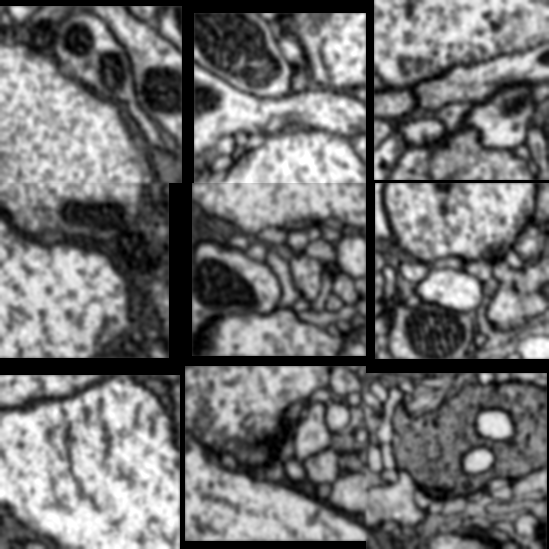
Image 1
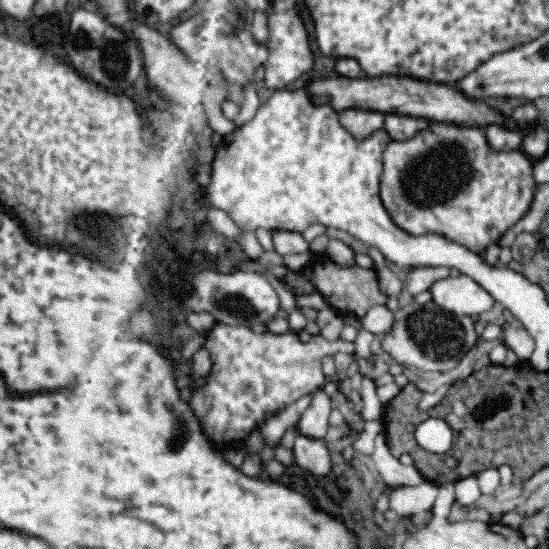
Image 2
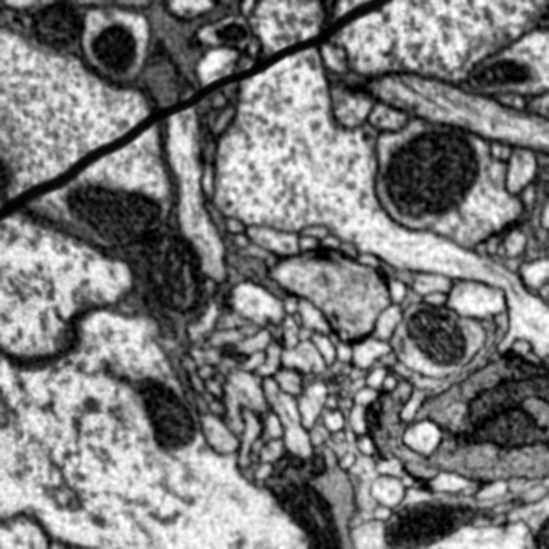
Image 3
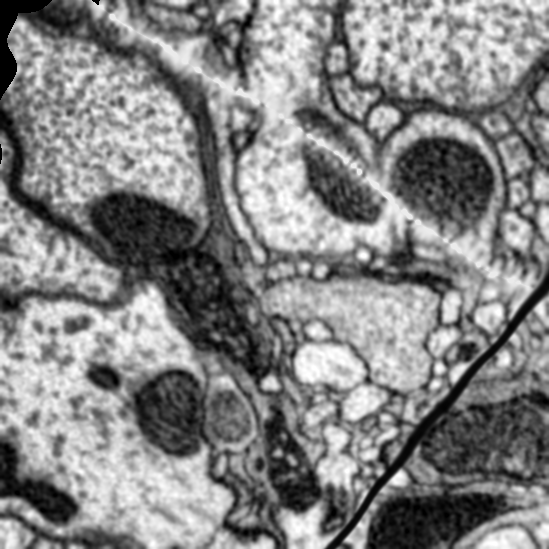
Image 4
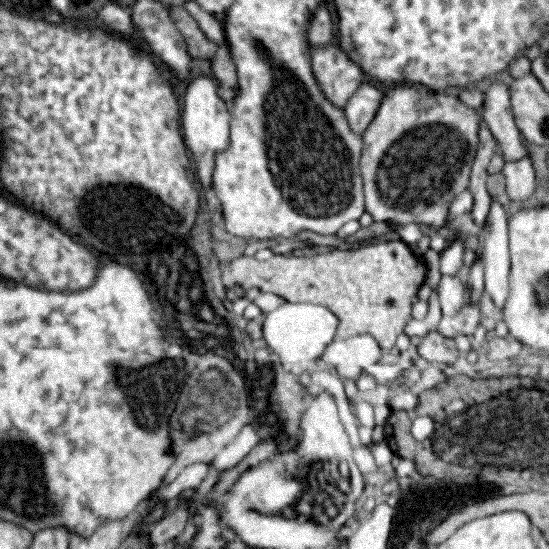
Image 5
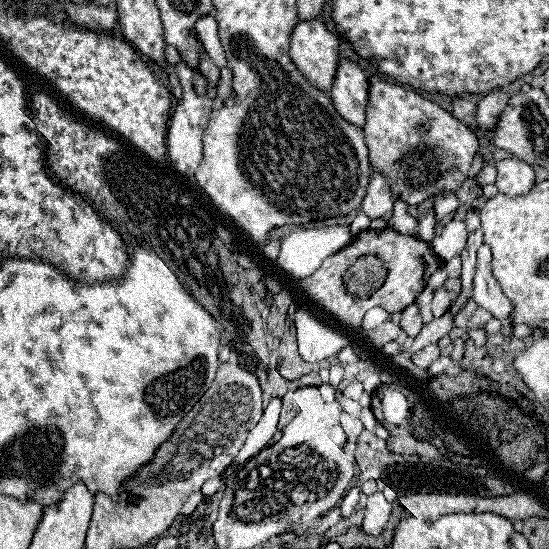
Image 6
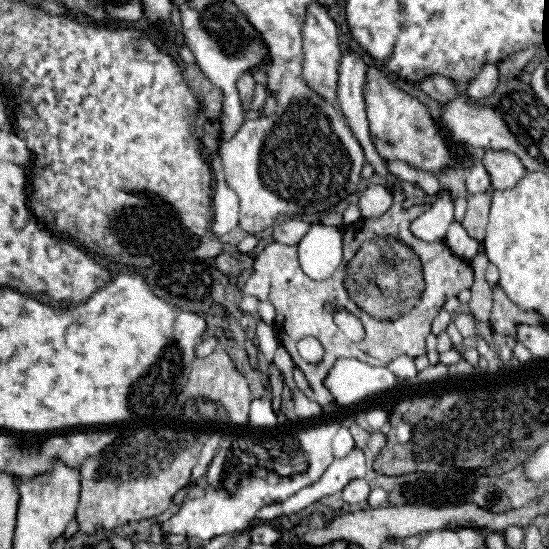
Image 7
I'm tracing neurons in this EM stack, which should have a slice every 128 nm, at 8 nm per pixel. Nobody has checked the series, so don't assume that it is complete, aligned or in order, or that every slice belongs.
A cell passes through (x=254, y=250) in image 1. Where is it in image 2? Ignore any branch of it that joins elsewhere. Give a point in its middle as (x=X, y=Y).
(x=287, y=300)

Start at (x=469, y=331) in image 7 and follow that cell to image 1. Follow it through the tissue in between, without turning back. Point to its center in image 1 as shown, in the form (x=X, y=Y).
(x=414, y=272)

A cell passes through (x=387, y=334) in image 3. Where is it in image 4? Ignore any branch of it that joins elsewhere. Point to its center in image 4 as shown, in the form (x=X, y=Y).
(x=439, y=342)

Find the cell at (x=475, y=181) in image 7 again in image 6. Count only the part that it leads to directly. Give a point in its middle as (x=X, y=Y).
(x=487, y=176)

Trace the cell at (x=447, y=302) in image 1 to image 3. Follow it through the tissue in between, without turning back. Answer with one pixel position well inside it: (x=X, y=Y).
(x=474, y=300)

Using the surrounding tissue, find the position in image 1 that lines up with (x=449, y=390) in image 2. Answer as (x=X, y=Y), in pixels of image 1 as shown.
(x=446, y=403)

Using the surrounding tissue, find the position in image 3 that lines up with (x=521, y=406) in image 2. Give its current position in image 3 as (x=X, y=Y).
(x=518, y=410)

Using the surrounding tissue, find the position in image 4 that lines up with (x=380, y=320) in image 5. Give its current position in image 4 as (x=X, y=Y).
(x=421, y=358)

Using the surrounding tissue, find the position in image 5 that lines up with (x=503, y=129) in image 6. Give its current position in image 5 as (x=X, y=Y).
(x=499, y=111)

